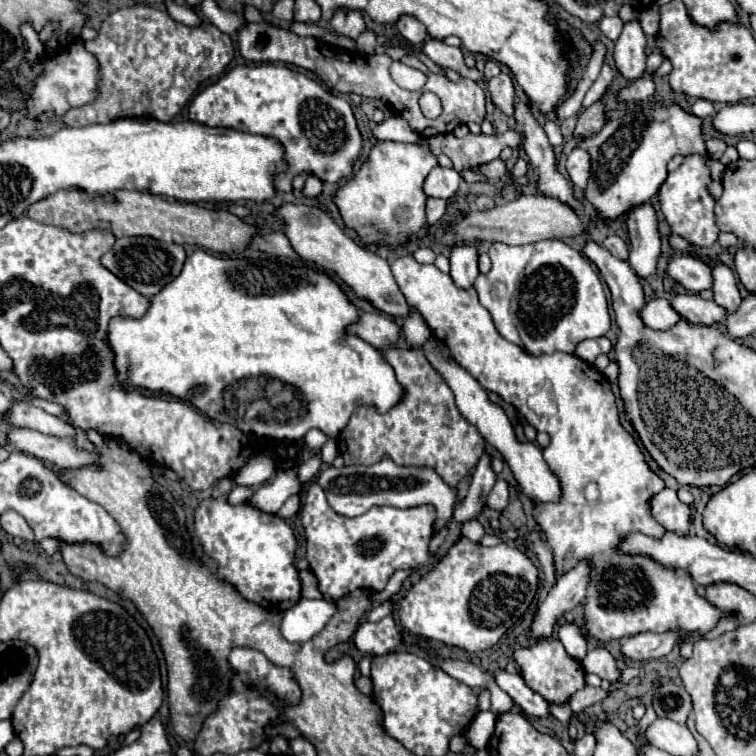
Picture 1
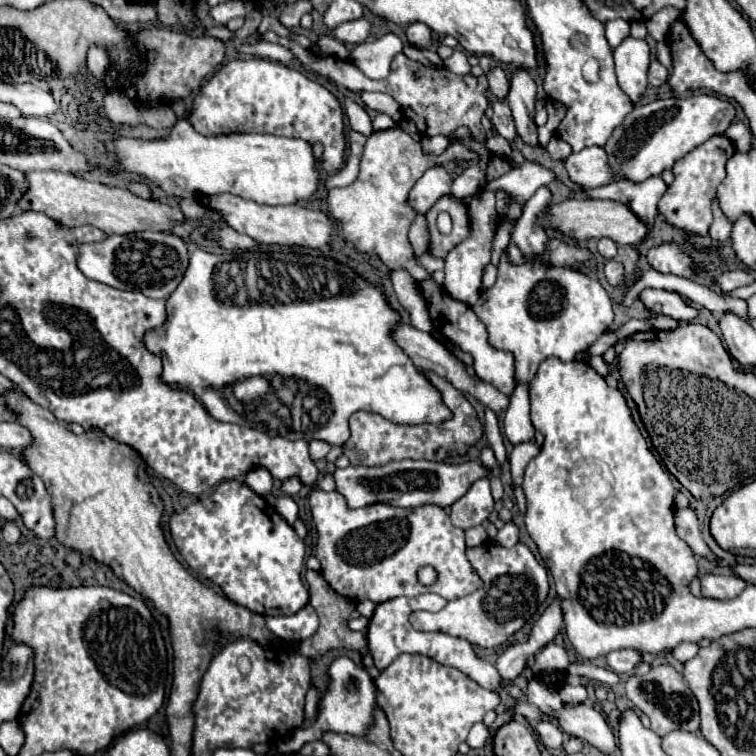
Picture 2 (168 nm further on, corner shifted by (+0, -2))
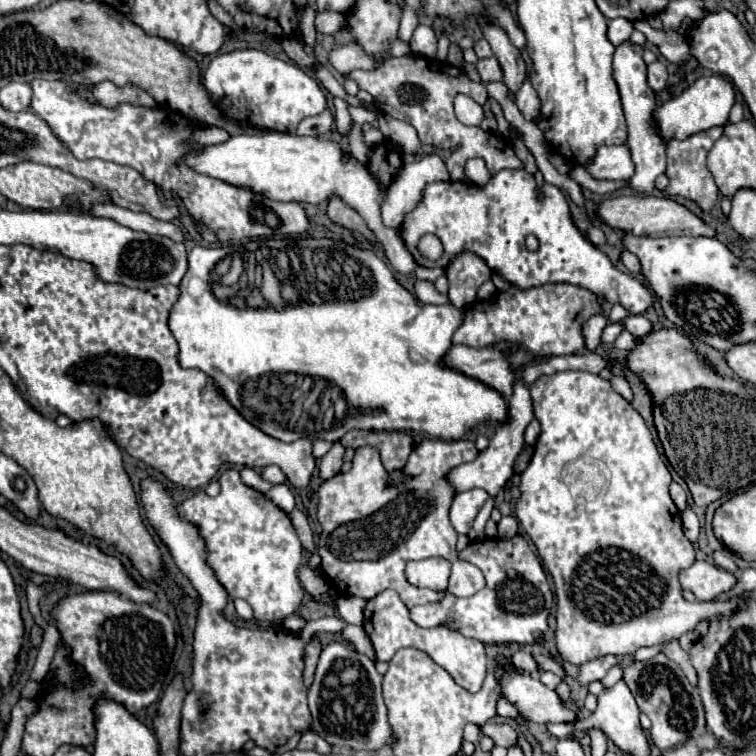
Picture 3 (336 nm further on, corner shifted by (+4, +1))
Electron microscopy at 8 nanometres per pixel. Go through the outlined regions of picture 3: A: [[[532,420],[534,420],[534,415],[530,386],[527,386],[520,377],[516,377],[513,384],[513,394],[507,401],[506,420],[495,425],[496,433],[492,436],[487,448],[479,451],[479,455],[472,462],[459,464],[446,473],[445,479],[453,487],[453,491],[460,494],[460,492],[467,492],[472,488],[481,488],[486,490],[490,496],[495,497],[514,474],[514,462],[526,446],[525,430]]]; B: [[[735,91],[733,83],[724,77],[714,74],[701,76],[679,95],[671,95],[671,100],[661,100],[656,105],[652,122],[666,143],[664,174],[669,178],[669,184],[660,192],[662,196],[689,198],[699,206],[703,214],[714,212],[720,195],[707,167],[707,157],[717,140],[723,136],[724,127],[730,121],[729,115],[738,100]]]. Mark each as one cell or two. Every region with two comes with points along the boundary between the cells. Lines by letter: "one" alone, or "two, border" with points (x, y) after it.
A: one
B: two, border (723, 127), (709, 127), (693, 133), (685, 139), (673, 138), (666, 143)

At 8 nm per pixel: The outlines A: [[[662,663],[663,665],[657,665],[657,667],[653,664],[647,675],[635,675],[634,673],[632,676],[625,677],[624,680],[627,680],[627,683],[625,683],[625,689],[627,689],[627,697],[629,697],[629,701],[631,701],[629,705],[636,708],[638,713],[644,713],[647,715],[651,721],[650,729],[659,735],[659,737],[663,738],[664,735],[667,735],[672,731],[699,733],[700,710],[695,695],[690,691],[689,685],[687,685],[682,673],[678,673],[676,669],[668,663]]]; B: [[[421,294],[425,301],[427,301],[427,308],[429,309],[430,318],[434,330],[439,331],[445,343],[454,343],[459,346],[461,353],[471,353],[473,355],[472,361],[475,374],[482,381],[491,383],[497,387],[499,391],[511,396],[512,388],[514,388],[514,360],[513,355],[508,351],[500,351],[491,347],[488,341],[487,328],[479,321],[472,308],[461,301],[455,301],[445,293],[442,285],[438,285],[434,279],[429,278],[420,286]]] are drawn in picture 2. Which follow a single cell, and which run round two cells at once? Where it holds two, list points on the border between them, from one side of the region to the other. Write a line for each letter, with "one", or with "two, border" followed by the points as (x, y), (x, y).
A: one
B: one

